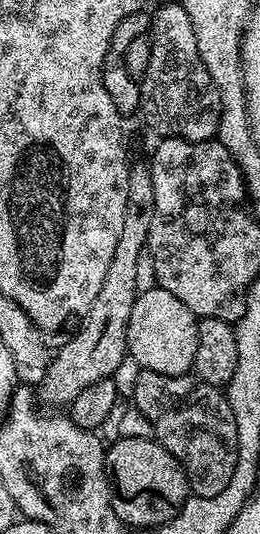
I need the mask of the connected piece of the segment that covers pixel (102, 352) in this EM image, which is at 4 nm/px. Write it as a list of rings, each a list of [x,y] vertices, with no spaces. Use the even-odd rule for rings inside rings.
[[[134,163],[129,170],[128,202],[123,209],[123,230],[119,234],[119,242],[115,242],[115,254],[111,254],[111,266],[107,266],[107,278],[103,278],[103,286],[99,294],[95,294],[95,302],[80,317],[77,333],[62,346],[56,349],[55,355],[40,373],[41,385],[36,385],[35,396],[42,405],[50,404],[50,409],[61,410],[72,404],[87,386],[95,386],[95,382],[113,378],[119,370],[119,364],[127,354],[128,319],[136,301],[135,269],[139,254],[147,248],[151,222],[155,219],[154,186],[151,182],[150,170],[146,163]]]

